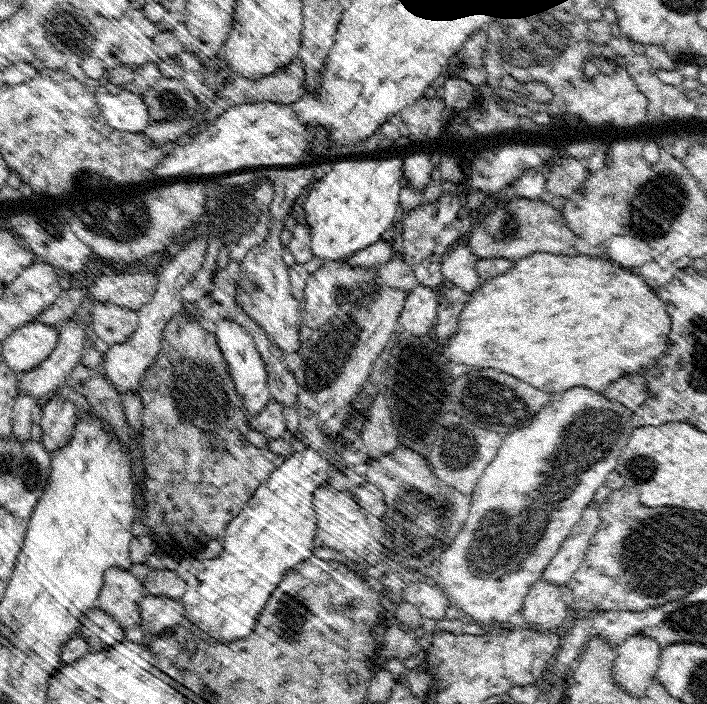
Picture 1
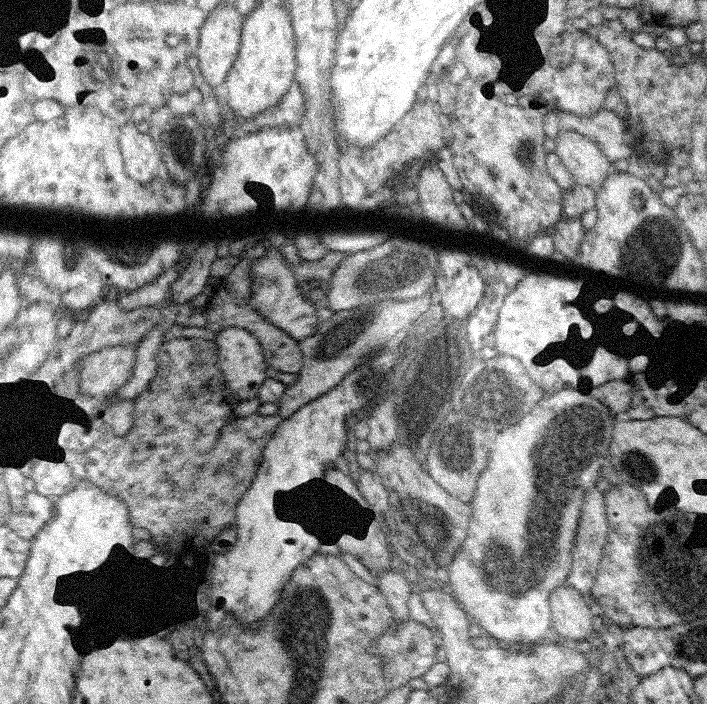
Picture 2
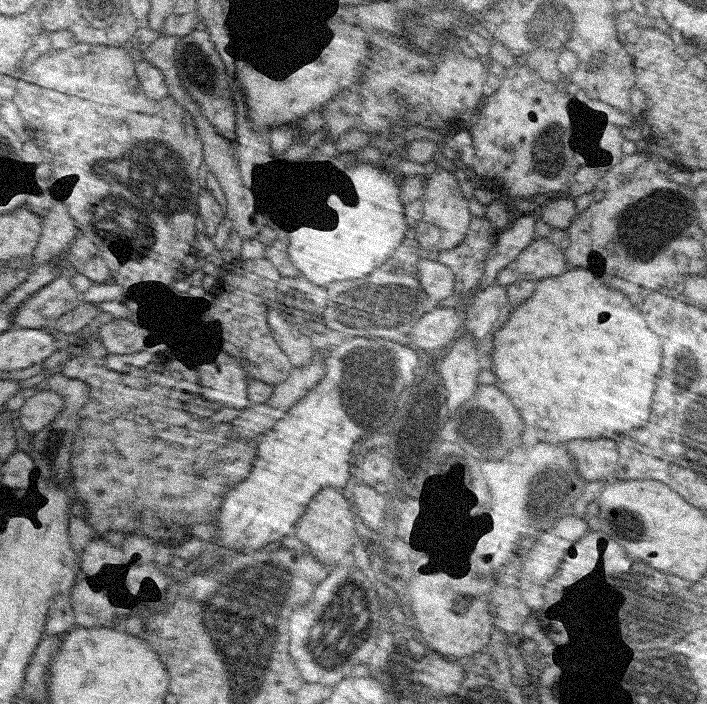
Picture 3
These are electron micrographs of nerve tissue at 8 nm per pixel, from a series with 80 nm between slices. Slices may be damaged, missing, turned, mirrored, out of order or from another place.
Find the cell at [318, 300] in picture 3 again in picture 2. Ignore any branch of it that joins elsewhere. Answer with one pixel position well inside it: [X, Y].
[315, 275]

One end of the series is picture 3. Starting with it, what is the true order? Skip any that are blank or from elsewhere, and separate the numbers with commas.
3, 2, 1

